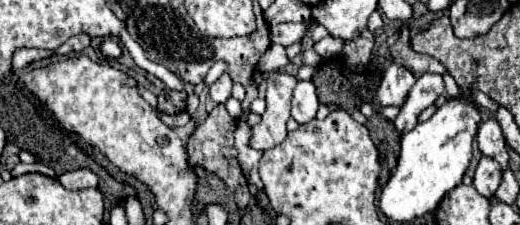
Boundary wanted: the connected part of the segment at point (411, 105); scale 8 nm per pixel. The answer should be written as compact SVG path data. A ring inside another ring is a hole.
M433 73L421 75L417 79L417 83L413 85L413 89L409 91L405 103L401 105L401 111L399 111L397 119L395 119L397 131L401 135L409 133L417 125L417 117L421 115L421 111L425 111L429 105L433 105L439 95L445 95L443 77L433 75Z

